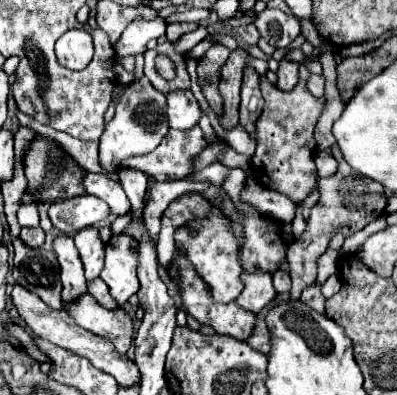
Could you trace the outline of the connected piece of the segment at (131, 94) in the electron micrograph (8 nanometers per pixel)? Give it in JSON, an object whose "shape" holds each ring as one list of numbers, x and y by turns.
{"shape":[[142,76,132,86,126,88,126,92,122,94,122,98,116,106,114,118,104,128,104,134,100,138,102,168,114,172,116,162,122,162,130,156,152,152,162,142,162,138,168,134,168,130,170,130,170,126,168,126,168,118,166,118,166,96,162,92,158,92]]}

